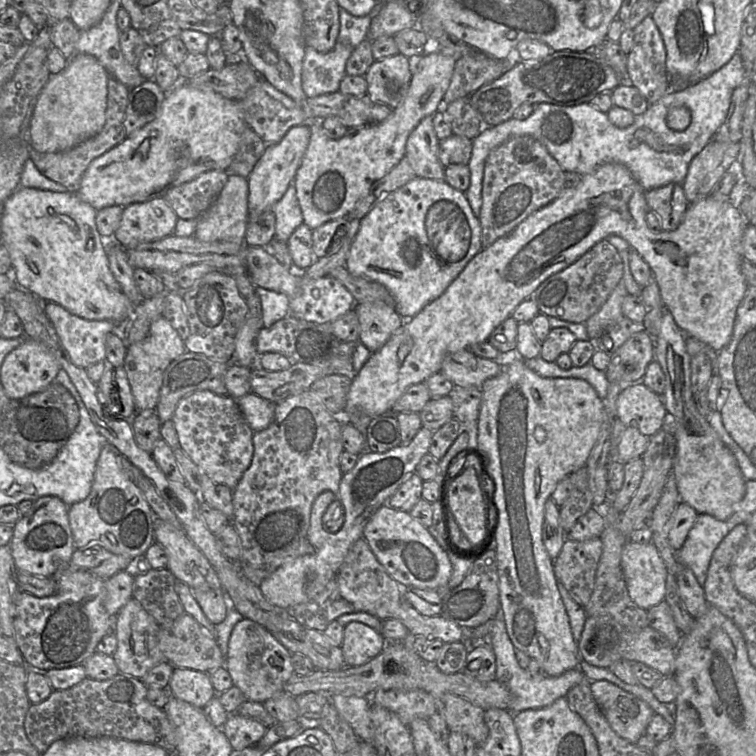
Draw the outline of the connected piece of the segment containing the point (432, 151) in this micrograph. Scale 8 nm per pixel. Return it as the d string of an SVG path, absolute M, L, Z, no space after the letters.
M424 117L413 129L406 142L406 153L416 176L445 180L444 166L438 157L439 139L433 127L433 117Z

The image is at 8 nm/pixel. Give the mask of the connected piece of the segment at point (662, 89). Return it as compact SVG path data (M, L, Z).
M646 16L634 29L633 46L627 55L627 79L649 104L655 103L670 90L670 77L666 70L664 41L653 18Z

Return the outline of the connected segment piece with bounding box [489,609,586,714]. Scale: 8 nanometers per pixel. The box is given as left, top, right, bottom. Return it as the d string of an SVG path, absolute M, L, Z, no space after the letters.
M499 609L497 615L491 623L489 632L489 644L492 647L495 656L495 675L496 680L504 685L512 696L508 711L515 714L526 709L540 709L549 706L555 700L566 697L568 691L579 684L586 677L579 668L574 668L562 673L559 676L543 676L541 679L535 679L531 674L519 666L515 658L515 648L508 637L503 614Z

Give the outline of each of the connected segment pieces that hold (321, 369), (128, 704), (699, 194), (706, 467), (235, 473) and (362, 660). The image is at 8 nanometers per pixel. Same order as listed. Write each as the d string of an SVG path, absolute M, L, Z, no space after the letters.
M344 358L318 365L296 363L279 372L253 369L250 385L252 393L278 403L309 390L315 381L329 375L344 375L353 379L352 359Z
M119 673L108 680L86 677L79 684L65 690L53 690L45 701L30 705L24 721L27 738L41 754L55 741L74 737L115 737L156 745L173 754L176 748L175 728L165 711L148 701L147 691L146 684L131 675Z
M713 138L690 162L682 183L689 204L708 196L722 175L740 161L740 142L725 143Z
M664 308L660 332L654 341L654 360L659 362L665 375L665 391L662 397L668 411L668 423L675 437L673 474L682 502L689 504L698 514L709 514L723 521L733 514L735 506L743 499L746 479L734 454L697 410L692 394L686 336L670 311Z
M207 390L191 393L178 402L172 422L180 447L201 473L234 490L250 466L254 451L254 432L242 415L237 399Z
M350 622L344 627L342 651L346 667L361 666L379 655L388 645L380 633L361 622Z

